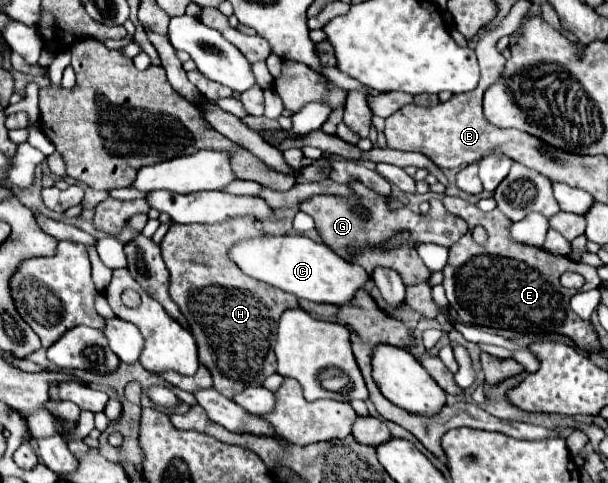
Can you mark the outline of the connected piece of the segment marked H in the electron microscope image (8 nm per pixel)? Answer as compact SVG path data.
M238 216L226 222L218 222L216 228L210 224L174 224L160 242L162 258L170 270L170 298L178 304L198 344L200 364L204 364L210 370L214 388L226 398L234 398L234 394L244 390L246 386L262 386L264 378L276 372L274 342L278 318L284 310L298 306L296 296L284 290L276 290L264 282L256 282L254 278L248 278L228 258L228 250L240 238L252 238L260 234L262 232L254 228L252 216Z

